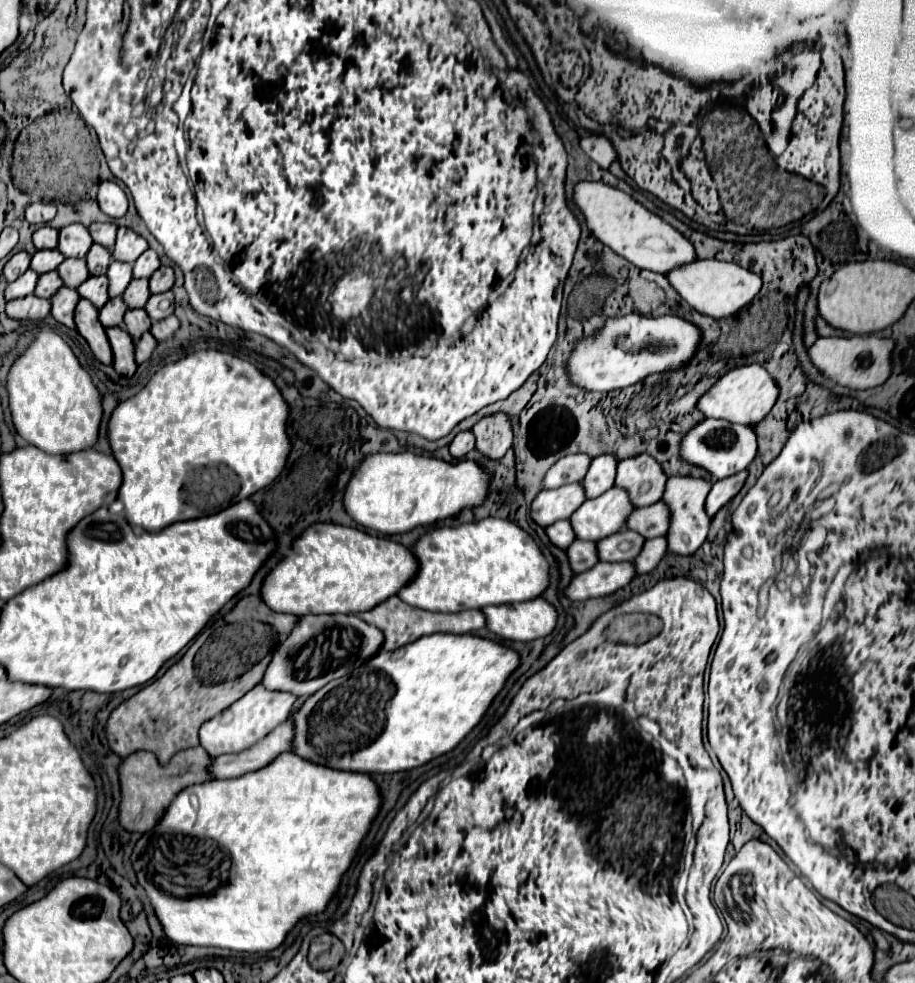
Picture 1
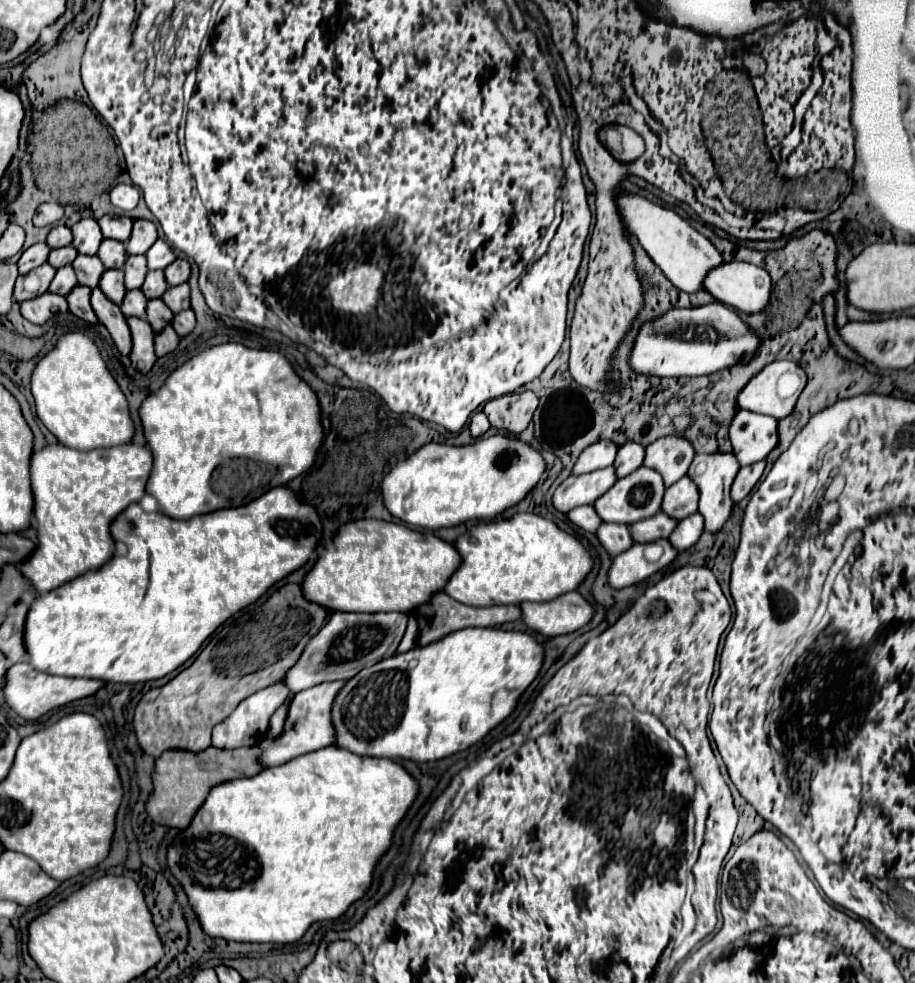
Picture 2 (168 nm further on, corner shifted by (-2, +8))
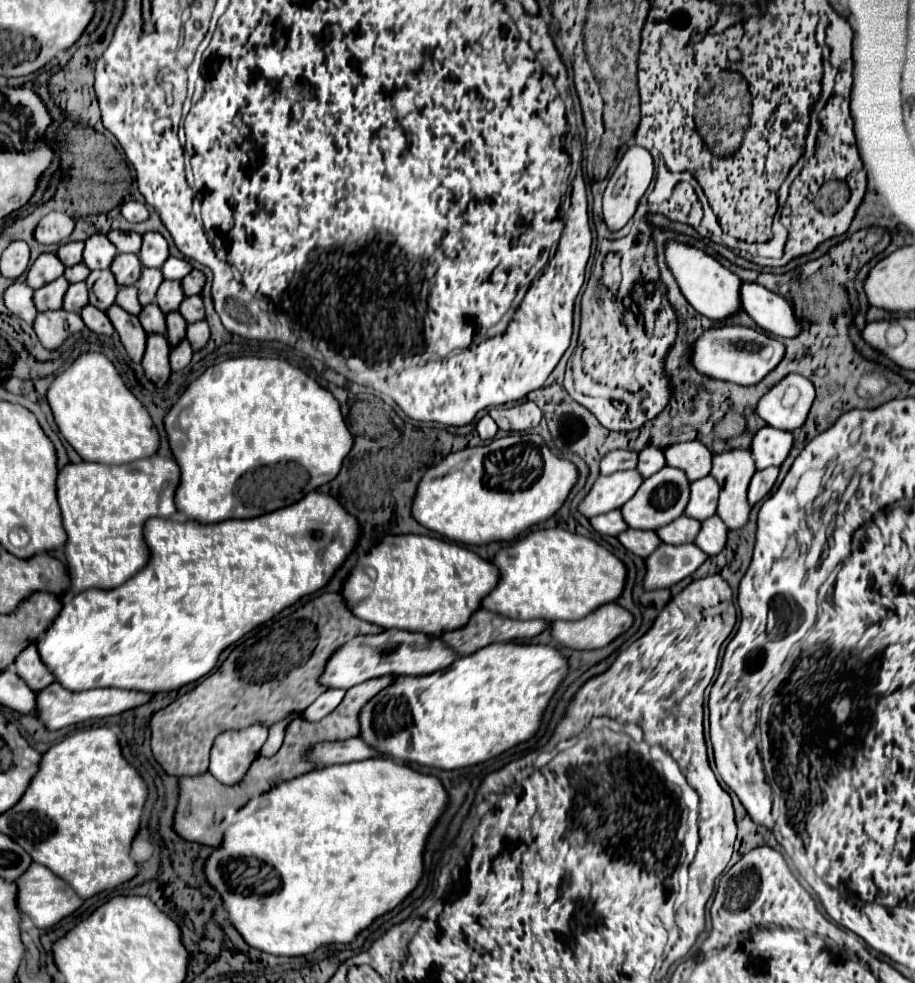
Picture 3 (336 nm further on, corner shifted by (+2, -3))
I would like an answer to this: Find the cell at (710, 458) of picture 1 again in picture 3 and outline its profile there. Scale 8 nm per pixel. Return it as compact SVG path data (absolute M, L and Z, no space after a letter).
M761 428L753 436L751 452L757 462L757 470L769 468L769 466L781 466L789 452L793 448L793 434L787 430L777 430L777 428Z

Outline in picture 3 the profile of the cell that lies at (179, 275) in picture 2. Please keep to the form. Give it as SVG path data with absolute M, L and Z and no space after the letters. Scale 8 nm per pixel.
M193 270L189 276L185 276L181 280L183 284L183 292L185 296L193 296L193 294L201 294L203 286L205 286L205 274L201 270Z

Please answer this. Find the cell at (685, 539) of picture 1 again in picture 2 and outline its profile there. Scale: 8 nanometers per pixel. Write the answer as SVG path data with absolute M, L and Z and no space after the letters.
M713 453L713 455L695 455L687 477L697 485L699 489L699 513L701 517L705 517L705 531L715 533L723 527L723 523L729 519L731 515L731 507L733 501L729 497L729 487L733 483L733 477L737 475L739 465L733 453Z

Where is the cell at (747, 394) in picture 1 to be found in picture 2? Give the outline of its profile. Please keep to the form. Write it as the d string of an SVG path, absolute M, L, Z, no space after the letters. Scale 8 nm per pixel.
M773 361L765 365L757 375L753 375L749 383L739 391L737 407L753 411L753 413L771 415L775 419L783 419L793 411L793 405L797 397L801 395L805 383L807 383L807 377L799 365L795 365L793 361Z

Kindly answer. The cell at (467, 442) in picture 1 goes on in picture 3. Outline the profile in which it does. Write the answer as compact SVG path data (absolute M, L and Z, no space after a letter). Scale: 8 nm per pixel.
M483 416L481 420L479 420L479 424L477 424L477 432L479 432L479 436L483 438L483 440L493 440L495 438L495 434L497 434L497 424L495 424L495 420L491 418L491 416Z

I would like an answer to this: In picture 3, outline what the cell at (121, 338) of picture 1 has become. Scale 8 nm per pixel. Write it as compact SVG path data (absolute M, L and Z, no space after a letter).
M149 334L147 350L143 356L143 368L155 386L165 386L169 380L169 374L171 374L169 352L171 352L169 340L165 340L165 336Z

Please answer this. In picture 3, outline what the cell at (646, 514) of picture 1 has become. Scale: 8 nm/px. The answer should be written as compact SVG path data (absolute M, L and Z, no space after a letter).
M705 476L701 480L695 480L691 484L691 500L685 508L685 516L691 516L695 520L707 520L717 512L717 494L719 484L713 480L713 476Z

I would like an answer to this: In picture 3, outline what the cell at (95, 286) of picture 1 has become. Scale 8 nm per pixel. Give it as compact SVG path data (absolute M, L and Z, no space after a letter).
M127 286L127 288L121 288L119 294L117 294L117 304L127 310L129 314L139 314L141 312L141 302L137 300L137 286Z

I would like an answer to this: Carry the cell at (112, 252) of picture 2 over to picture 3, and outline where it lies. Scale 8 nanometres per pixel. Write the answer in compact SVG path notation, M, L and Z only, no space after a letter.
M117 254L111 264L111 270L119 286L131 286L141 278L143 264L137 254Z

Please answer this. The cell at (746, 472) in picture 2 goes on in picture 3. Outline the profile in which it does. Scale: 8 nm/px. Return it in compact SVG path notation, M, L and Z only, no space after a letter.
M779 468L759 470L749 484L749 504L757 504L759 500L763 500L773 490L777 476L779 476Z

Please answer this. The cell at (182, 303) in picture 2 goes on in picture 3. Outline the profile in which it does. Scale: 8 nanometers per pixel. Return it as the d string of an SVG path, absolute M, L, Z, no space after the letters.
M191 296L191 298L185 298L179 312L185 316L185 320L191 324L191 322L199 322L199 320L205 320L205 304L203 304L203 298L201 296Z

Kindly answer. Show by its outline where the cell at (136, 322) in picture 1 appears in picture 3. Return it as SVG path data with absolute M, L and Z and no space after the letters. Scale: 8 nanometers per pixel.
M179 312L167 314L167 330L169 330L167 338L169 338L171 346L177 346L185 338L185 328L187 328L187 322Z

